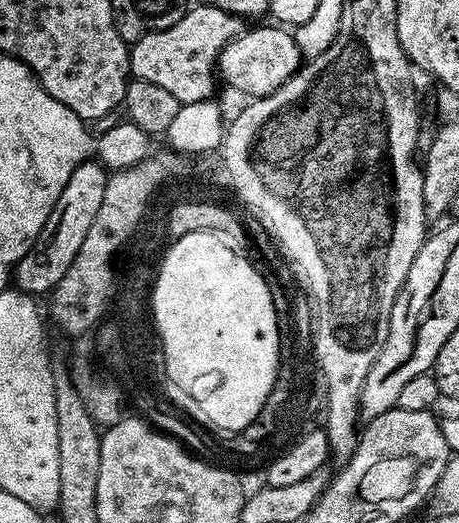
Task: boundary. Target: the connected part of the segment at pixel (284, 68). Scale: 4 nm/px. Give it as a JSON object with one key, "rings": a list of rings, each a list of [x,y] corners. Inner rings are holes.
{"rings":[[[253,25],[250,29],[242,30],[241,34],[237,36],[236,39],[232,39],[221,51],[221,56],[217,58],[217,69],[220,75],[220,78],[223,80],[223,83],[226,83],[229,87],[234,87],[237,91],[242,91],[243,94],[249,95],[245,97],[260,97],[262,95],[273,95],[276,93],[278,89],[280,89],[284,83],[288,79],[295,74],[295,72],[301,70],[303,66],[303,56],[301,50],[299,49],[299,45],[297,44],[297,40],[295,38],[294,32],[292,30],[286,29],[284,26],[281,25],[272,25],[273,27],[257,27],[261,25]]]}

